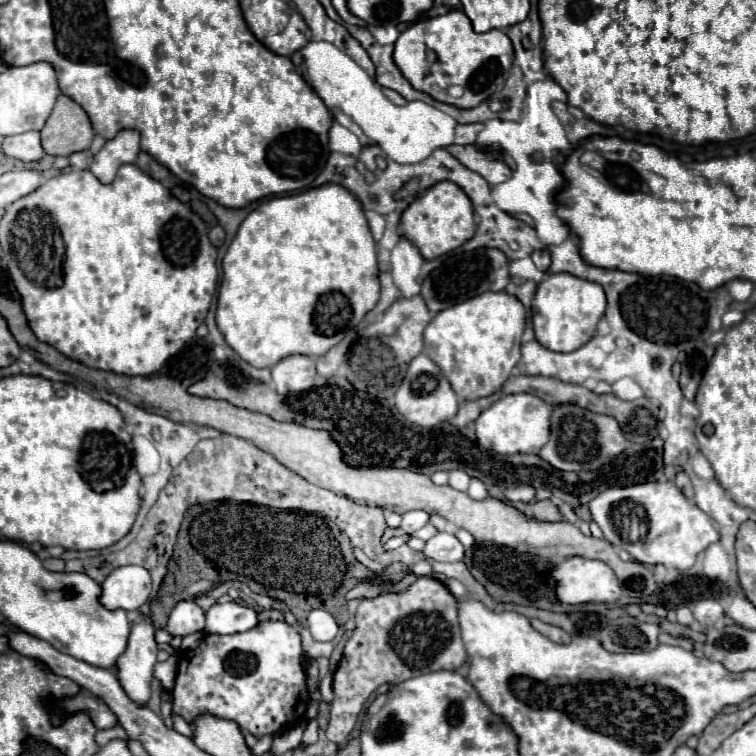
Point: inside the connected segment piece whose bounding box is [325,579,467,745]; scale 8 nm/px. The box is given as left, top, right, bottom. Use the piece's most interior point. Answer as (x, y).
(397, 637)

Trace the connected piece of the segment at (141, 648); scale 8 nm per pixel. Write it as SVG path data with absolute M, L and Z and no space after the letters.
M137 617L131 627L127 649L117 659L117 679L127 697L139 707L145 707L151 697L153 667L157 663L153 633L155 627L145 617Z

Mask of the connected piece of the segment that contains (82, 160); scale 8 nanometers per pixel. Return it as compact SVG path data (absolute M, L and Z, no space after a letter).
M79 151L79 153L73 153L69 157L73 169L87 169L91 165L91 159L93 159L93 153L91 151Z

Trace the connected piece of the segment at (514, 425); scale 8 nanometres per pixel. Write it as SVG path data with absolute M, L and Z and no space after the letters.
M517 393L505 395L499 401L495 401L489 409L485 409L475 421L475 433L485 449L495 451L499 455L539 453L539 449L549 439L549 425L551 425L551 405L543 403L543 399L535 395Z

